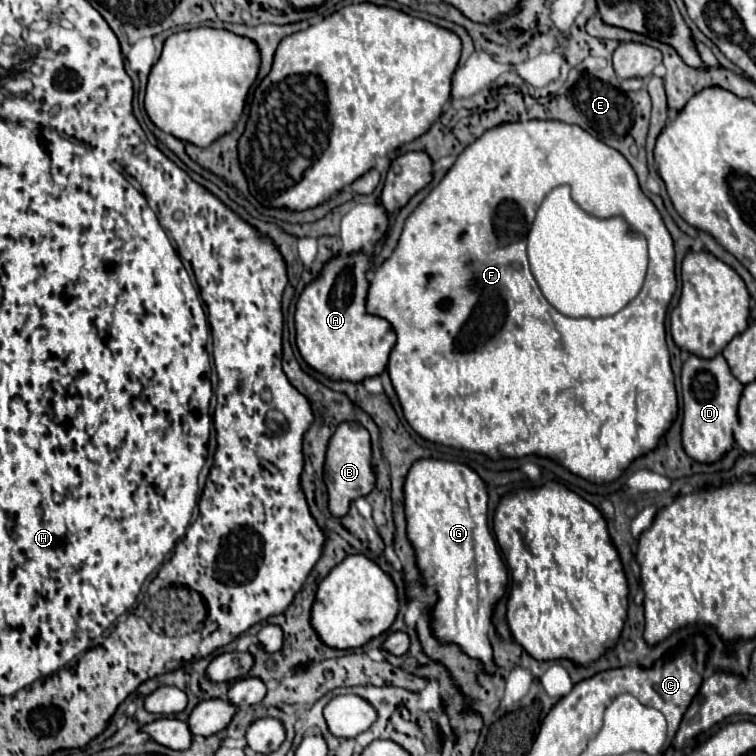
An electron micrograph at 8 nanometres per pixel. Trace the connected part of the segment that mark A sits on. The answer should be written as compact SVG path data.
M355 251L353 255L337 255L331 257L325 267L321 269L319 277L313 279L301 293L296 304L295 329L296 345L299 347L301 357L317 371L325 373L331 379L341 381L363 381L373 375L381 375L387 367L389 353L395 345L395 331L389 327L387 319L381 319L377 315L369 315L365 309L365 299L369 291L367 281L367 267L371 265L373 253L367 251Z

